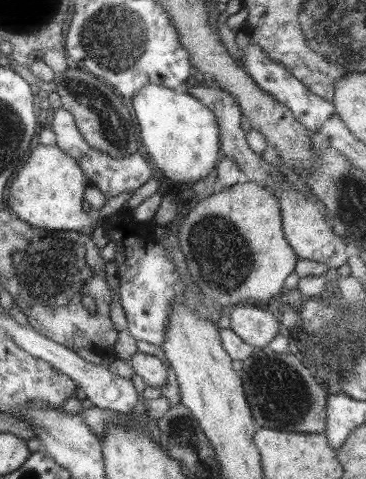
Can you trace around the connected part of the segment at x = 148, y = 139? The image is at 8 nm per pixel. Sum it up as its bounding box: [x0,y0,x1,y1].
[132,85,221,183]

